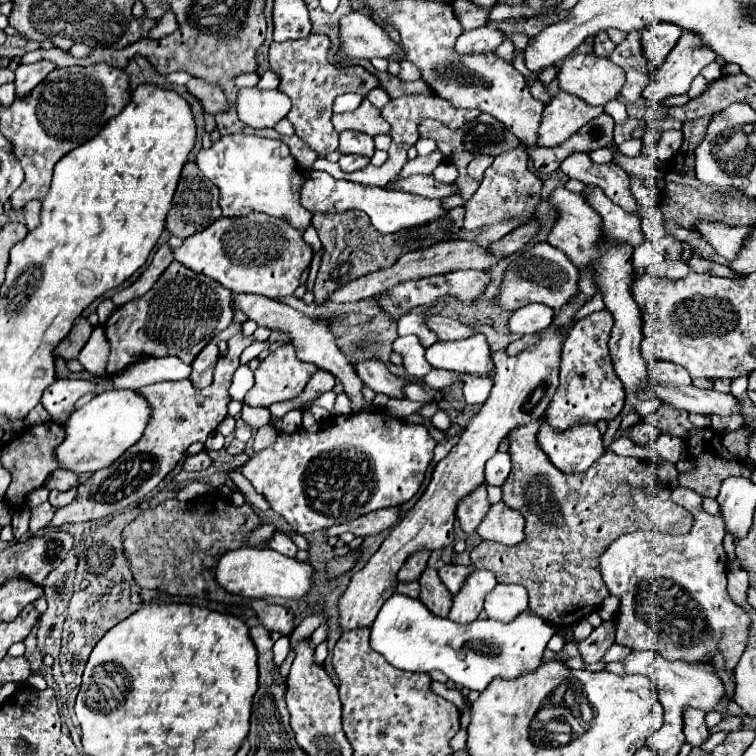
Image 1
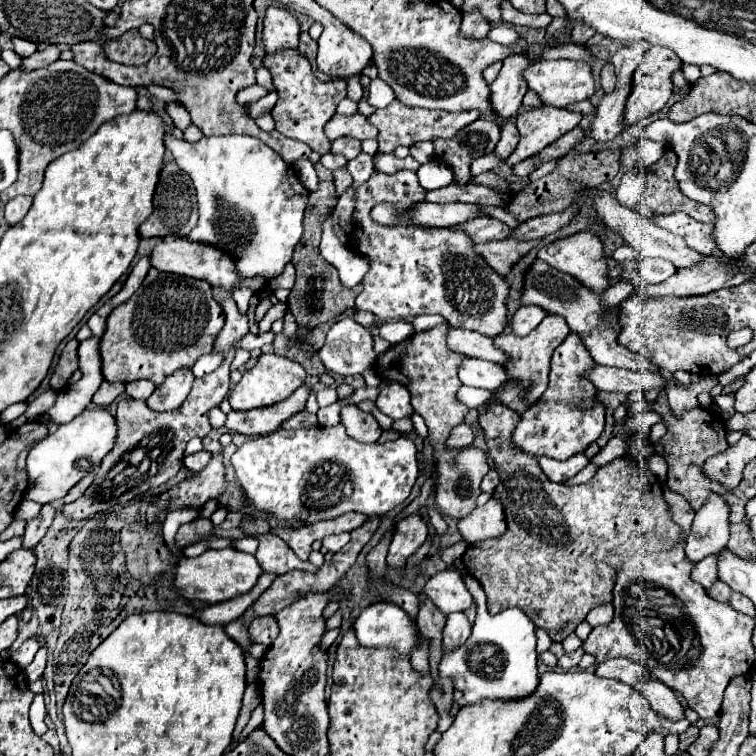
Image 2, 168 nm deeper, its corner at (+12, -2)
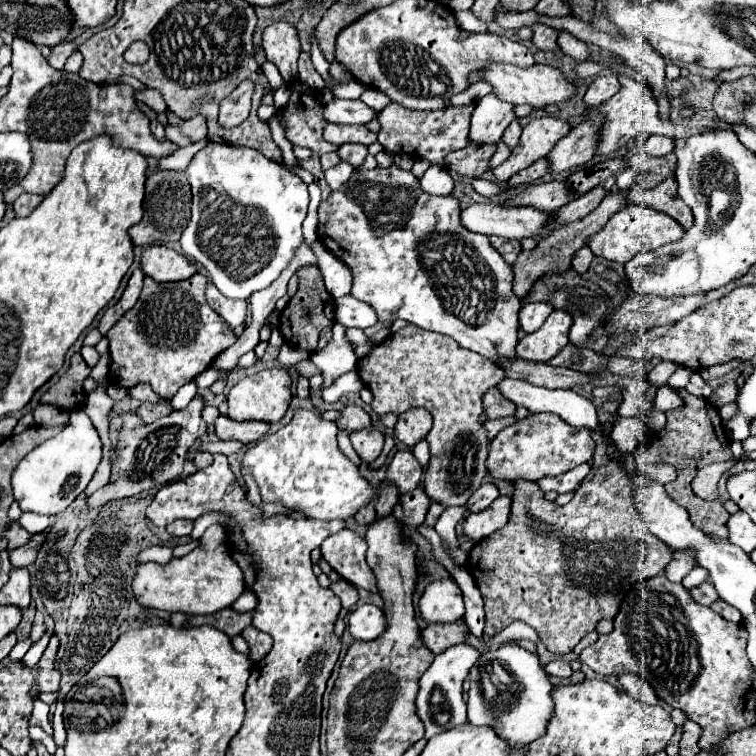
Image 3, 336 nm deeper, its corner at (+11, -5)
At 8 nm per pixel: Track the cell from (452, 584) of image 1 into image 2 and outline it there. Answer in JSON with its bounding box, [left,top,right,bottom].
[424,566,474,612]

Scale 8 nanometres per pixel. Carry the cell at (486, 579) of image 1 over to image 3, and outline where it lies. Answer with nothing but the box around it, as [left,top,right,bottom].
[415,645,481,739]

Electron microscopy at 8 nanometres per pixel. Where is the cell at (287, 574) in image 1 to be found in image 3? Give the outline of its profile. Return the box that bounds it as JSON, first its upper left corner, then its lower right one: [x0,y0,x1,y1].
[133,524,245,615]

